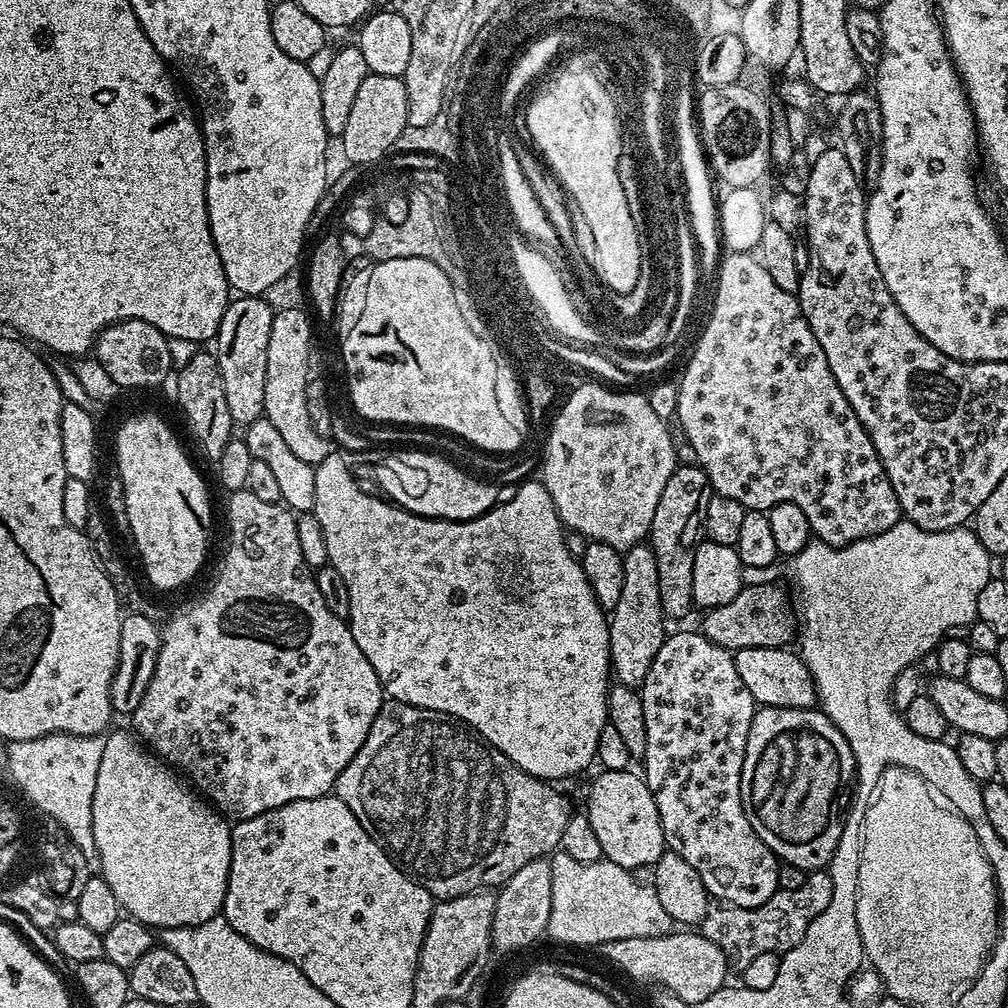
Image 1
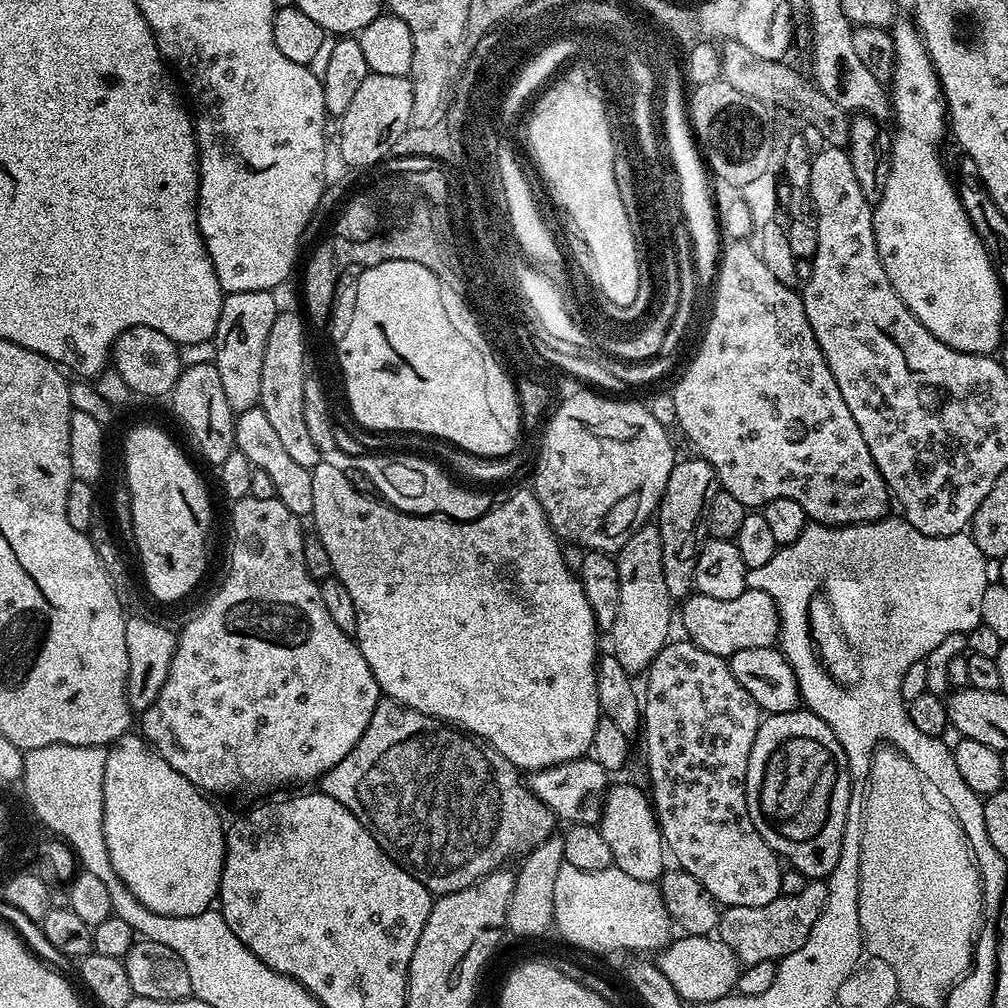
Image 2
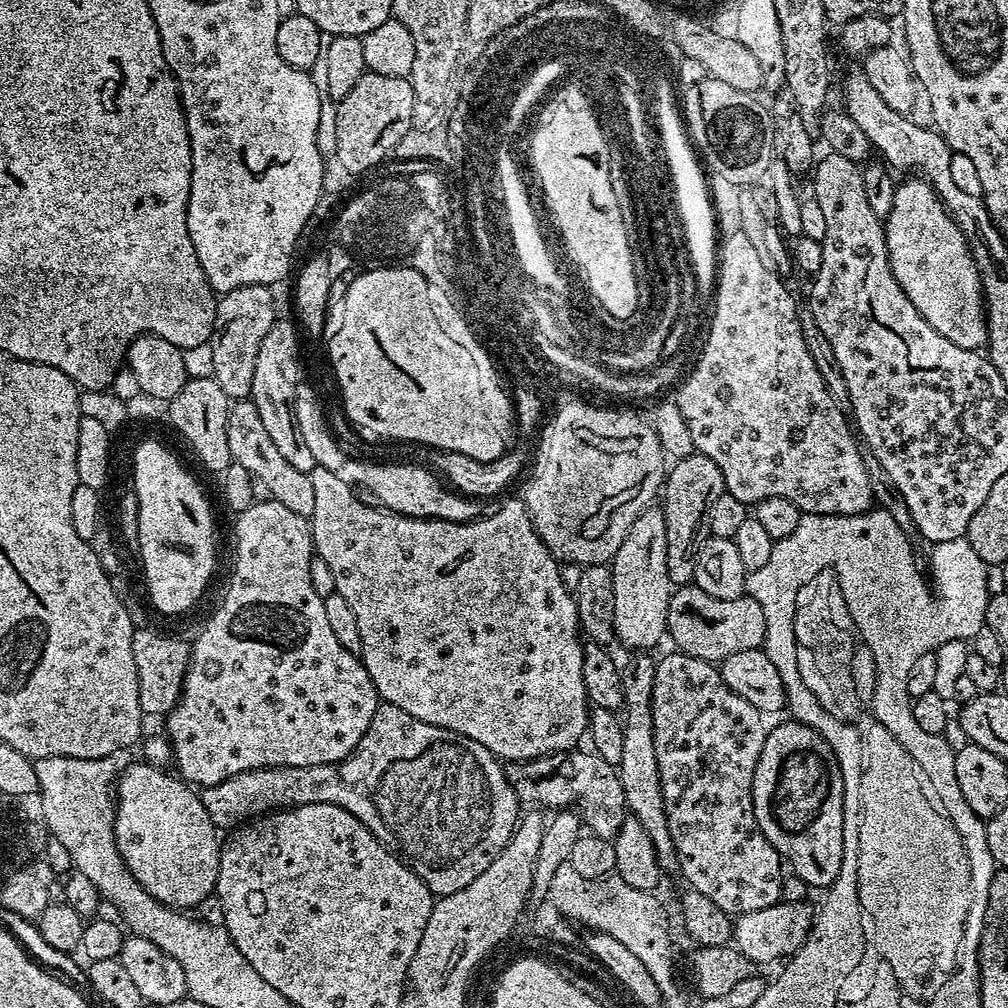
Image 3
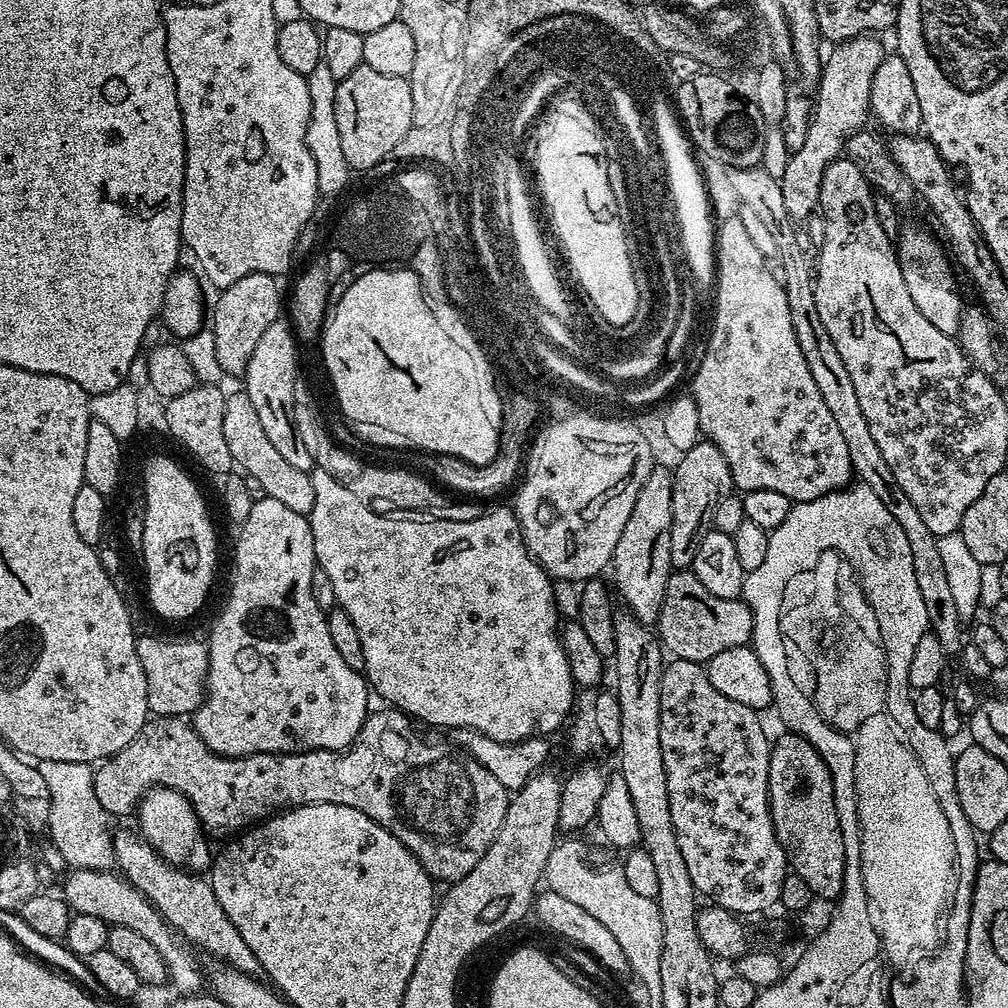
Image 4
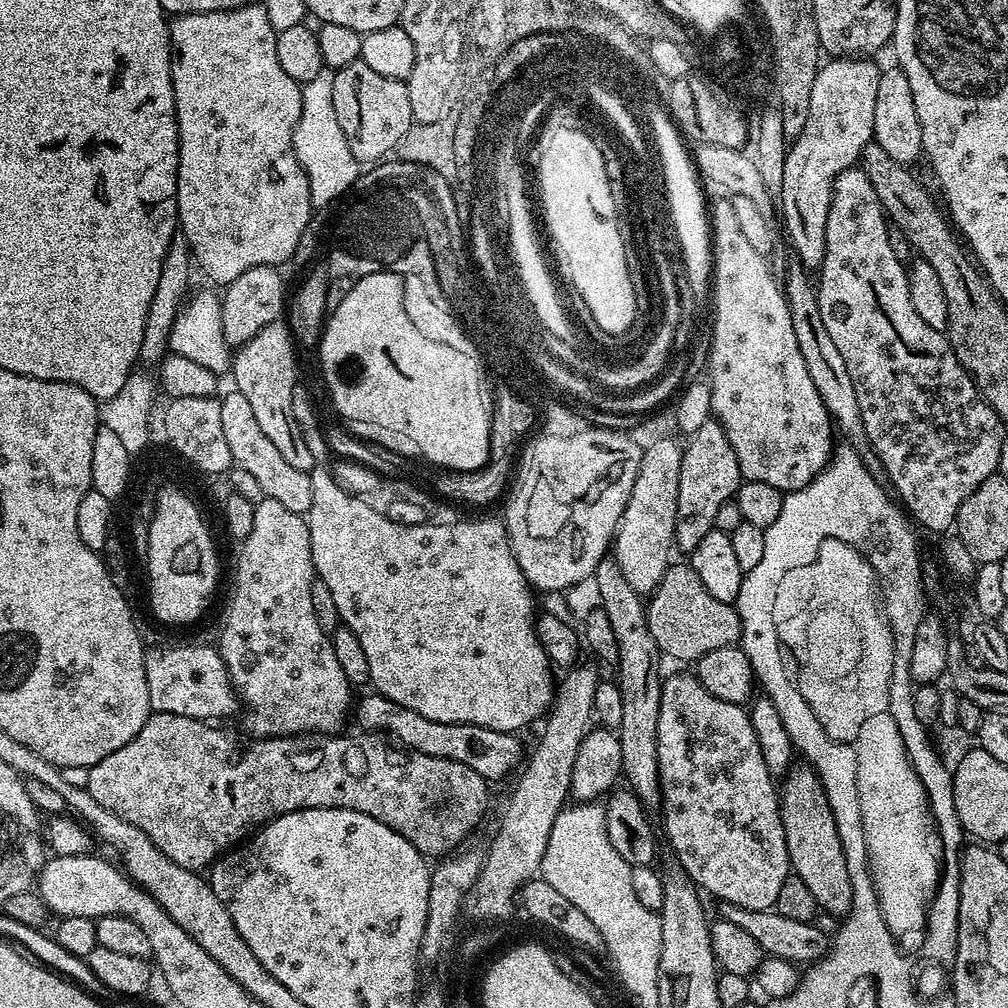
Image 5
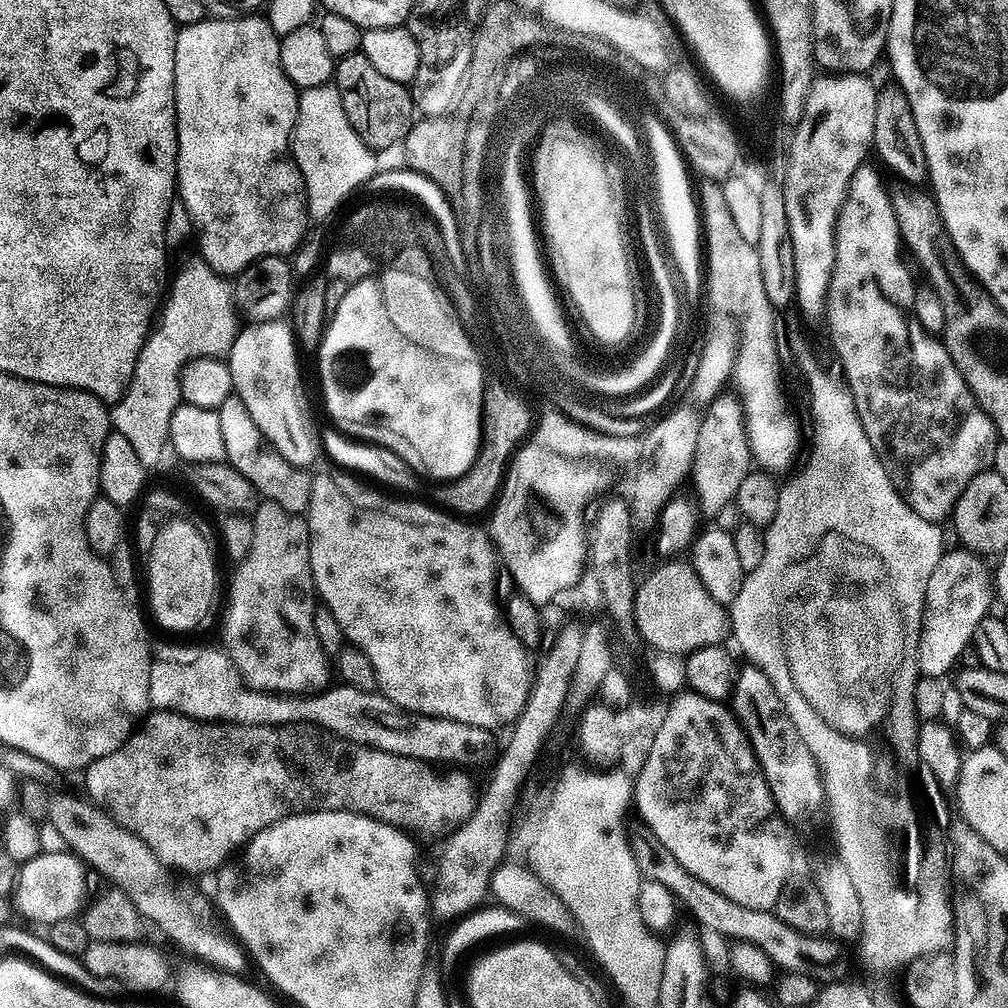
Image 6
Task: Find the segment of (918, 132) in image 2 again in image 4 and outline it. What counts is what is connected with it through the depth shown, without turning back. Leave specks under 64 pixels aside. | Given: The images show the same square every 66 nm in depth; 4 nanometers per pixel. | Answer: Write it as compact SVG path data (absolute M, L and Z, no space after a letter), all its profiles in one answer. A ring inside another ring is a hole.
M905 227L900 233L900 239L895 241L894 247L896 257L900 259L906 290L910 290L910 298L914 298L914 306L918 306L918 310L922 310L922 315L933 326L938 326L938 330L955 337L960 331L960 316L964 313L966 304L965 301L960 301L960 288L956 285L957 273L954 271L953 261L945 245L937 240L924 228Z

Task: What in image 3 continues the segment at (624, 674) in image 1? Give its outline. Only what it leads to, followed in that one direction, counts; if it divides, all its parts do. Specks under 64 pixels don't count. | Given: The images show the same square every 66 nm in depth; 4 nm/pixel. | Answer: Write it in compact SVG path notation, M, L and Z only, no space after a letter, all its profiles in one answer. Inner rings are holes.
M649 506L638 518L634 518L634 526L622 538L622 546L612 555L610 561L612 577L614 578L614 630L616 640L624 643L632 650L652 650L660 639L665 639L668 631L668 611L674 585L666 570L666 518L664 509L660 506Z

